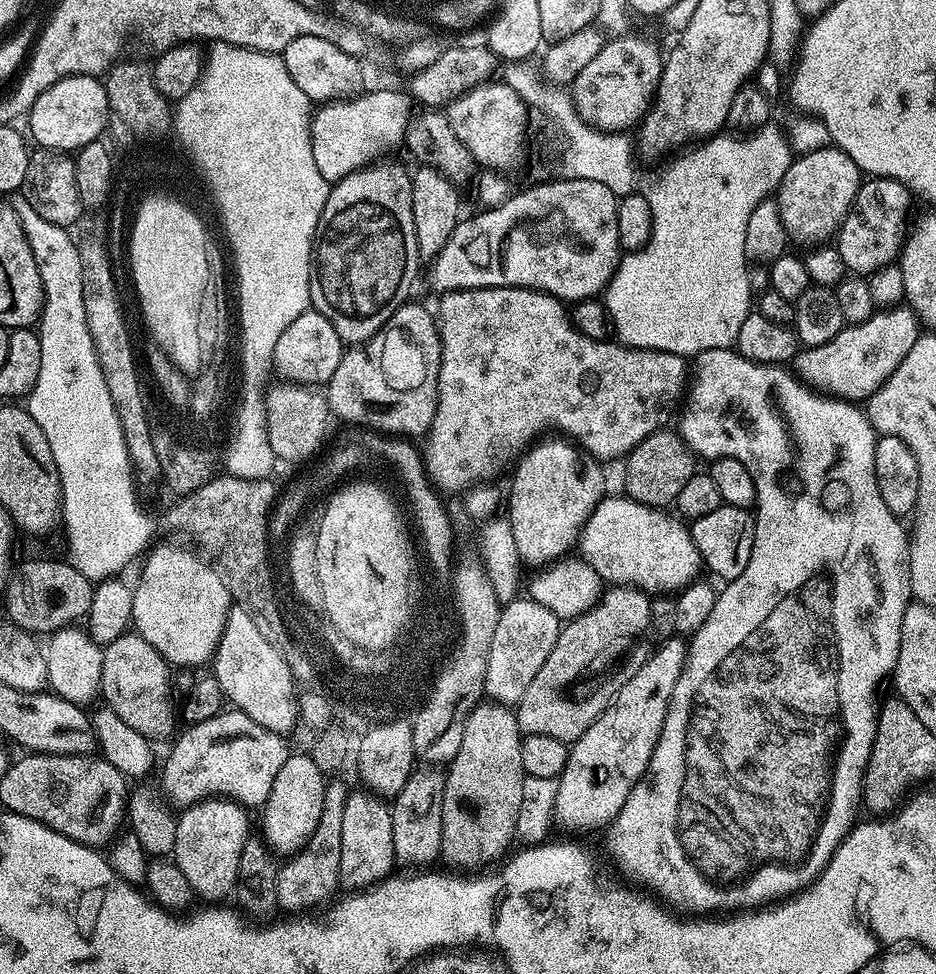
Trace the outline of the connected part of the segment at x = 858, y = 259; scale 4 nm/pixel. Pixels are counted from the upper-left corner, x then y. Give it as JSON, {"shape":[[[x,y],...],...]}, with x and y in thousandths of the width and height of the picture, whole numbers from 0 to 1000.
{"shape":[[[927,183],[920,188],[915,206],[891,243],[891,254],[900,261],[900,269],[907,280],[926,285],[939,275],[958,270],[968,245],[966,229],[970,226],[970,204],[970,194],[958,185]]]}

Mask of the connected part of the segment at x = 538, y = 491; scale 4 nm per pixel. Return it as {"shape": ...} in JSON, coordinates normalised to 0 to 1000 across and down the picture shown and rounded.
{"shape":[[[603,450],[578,451],[551,473],[547,502],[541,505],[541,533],[549,544],[557,580],[580,584],[619,560],[624,537],[647,508],[645,480],[636,468]]]}

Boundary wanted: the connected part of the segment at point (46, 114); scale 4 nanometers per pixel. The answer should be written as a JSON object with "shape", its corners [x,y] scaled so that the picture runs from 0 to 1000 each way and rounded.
{"shape":[[[72,78],[53,88],[36,105],[31,115],[29,134],[45,152],[80,157],[96,146],[108,143],[116,123],[112,87],[100,78]]]}

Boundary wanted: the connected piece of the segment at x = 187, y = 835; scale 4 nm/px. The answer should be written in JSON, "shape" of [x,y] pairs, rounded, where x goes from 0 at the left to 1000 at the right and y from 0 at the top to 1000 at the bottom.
{"shape":[[[223,819],[191,835],[184,879],[215,925],[235,926],[238,920],[249,919],[254,881],[259,881],[259,869],[267,861],[264,837],[257,826],[243,819]]]}

